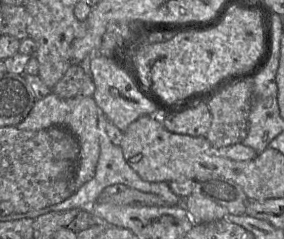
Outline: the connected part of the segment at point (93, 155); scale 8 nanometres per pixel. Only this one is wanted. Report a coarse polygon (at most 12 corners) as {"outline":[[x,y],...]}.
{"outline":[[93,97],[36,100],[20,130],[57,126],[80,152],[74,192],[95,175],[100,156]]}

